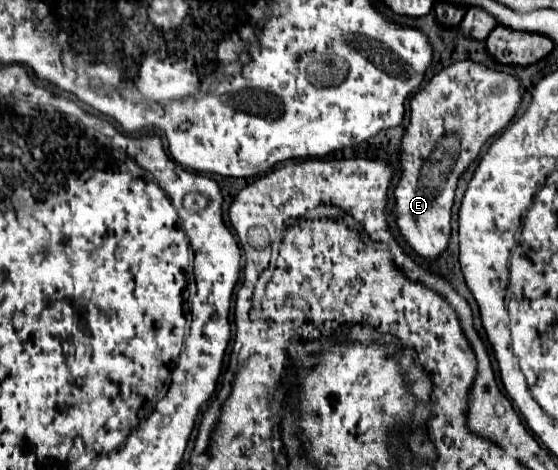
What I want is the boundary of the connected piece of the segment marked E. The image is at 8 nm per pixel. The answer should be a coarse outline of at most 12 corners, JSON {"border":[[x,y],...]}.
{"border":[[462,60],[412,102],[396,224],[450,238],[460,174],[522,104],[518,76]]}

